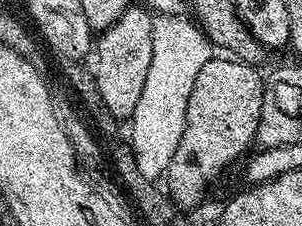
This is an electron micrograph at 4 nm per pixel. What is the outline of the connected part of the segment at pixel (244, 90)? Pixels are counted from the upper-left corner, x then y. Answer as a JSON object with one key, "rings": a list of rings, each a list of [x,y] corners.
{"rings":[[[214,56],[199,68],[199,76],[195,76],[195,84],[187,100],[183,136],[179,136],[175,156],[171,156],[173,194],[179,203],[185,205],[193,205],[200,198],[201,190],[209,194],[213,180],[225,165],[232,158],[240,159],[257,137],[259,116],[263,112],[263,74],[256,65],[249,65],[233,56],[223,57]]]}

